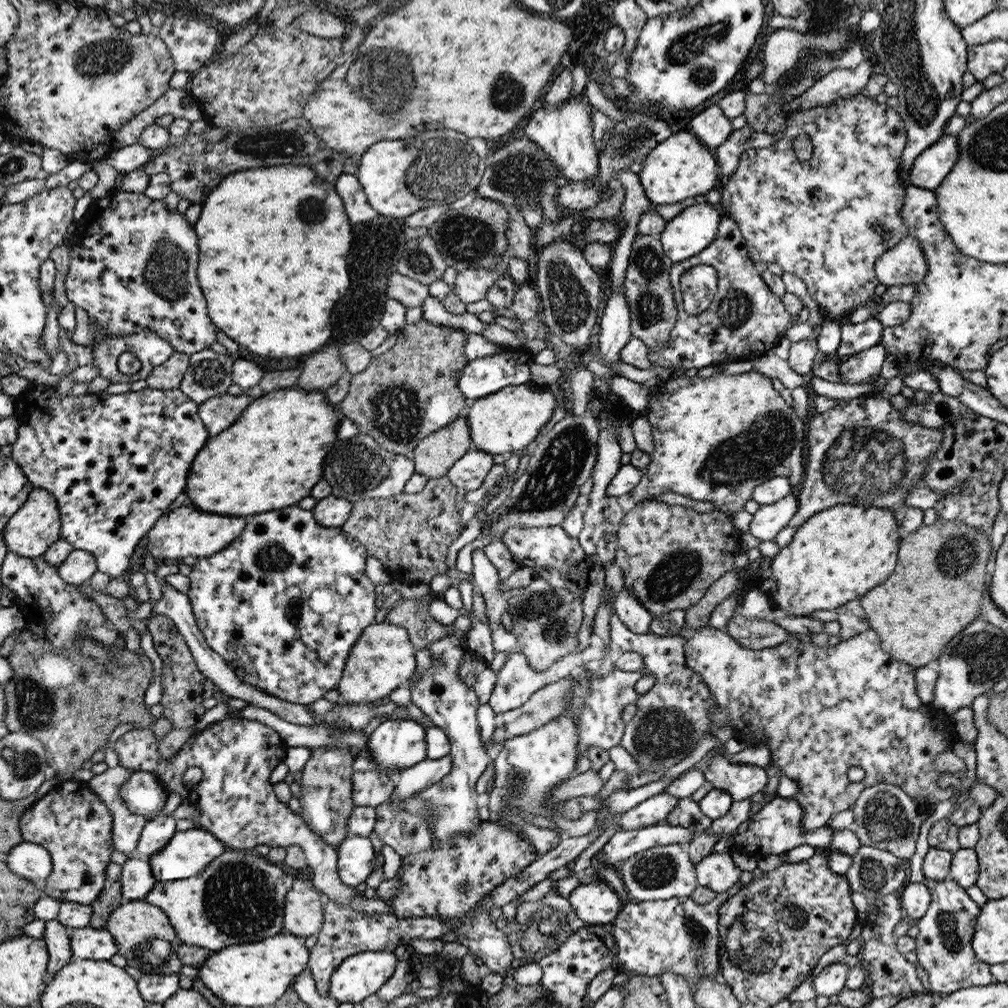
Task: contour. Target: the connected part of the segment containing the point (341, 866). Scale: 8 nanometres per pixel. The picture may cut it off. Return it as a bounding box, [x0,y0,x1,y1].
[336,834,376,887]

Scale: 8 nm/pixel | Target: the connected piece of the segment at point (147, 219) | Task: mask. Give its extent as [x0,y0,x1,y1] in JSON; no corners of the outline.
[64,188,216,354]

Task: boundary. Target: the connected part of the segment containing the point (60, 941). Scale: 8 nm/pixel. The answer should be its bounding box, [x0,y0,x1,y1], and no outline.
[42,919,73,987]

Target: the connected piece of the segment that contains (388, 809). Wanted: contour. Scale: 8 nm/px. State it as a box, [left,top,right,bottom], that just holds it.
[374,633,493,857]

